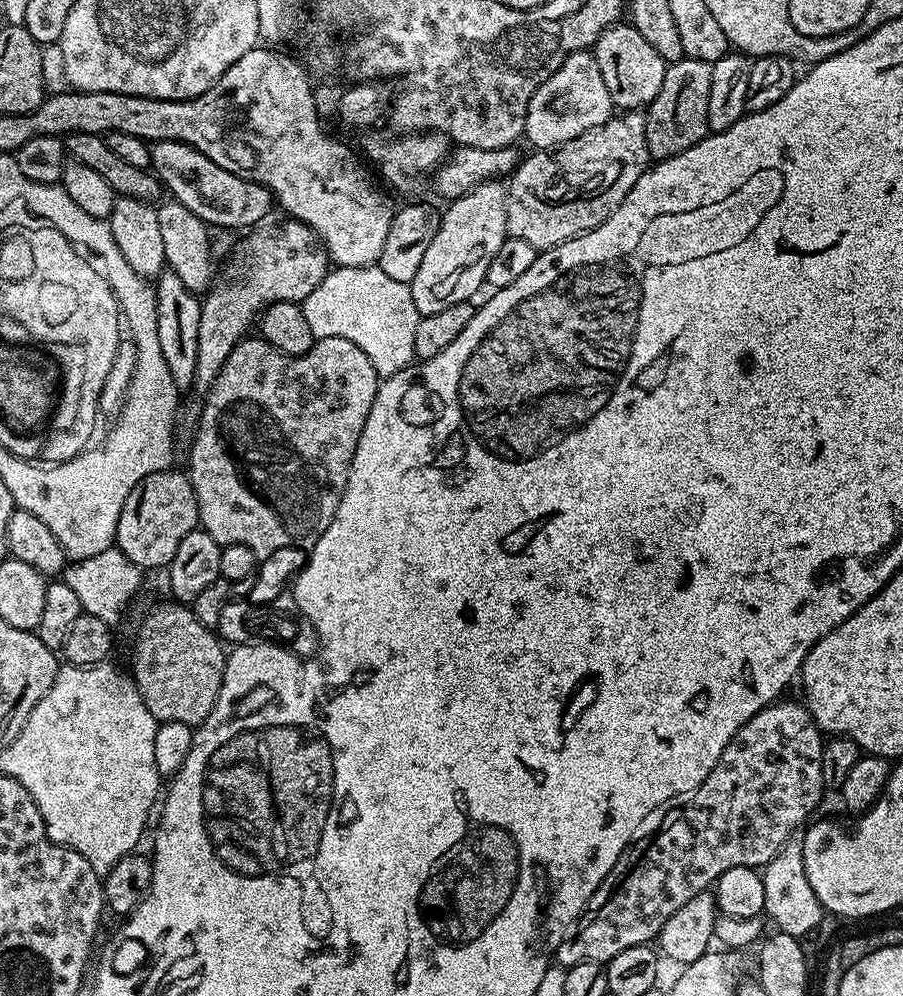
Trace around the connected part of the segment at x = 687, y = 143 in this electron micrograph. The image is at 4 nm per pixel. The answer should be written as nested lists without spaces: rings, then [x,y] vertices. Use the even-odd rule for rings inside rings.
[[[687,58],[671,61],[665,67],[662,90],[658,90],[658,98],[648,105],[644,118],[646,146],[653,161],[659,162],[674,154],[682,154],[682,150],[690,150],[690,146],[702,142],[709,135],[711,73],[711,64]]]

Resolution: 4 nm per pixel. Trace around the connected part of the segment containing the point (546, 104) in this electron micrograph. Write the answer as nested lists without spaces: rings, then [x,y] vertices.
[[[591,51],[575,52],[558,66],[534,90],[534,94],[528,103],[526,110],[526,122],[524,123],[524,136],[536,150],[556,148],[559,144],[570,142],[586,130],[594,130],[602,126],[614,115],[614,105],[610,98],[610,90],[606,90],[606,81],[602,73],[598,71],[598,62]]]

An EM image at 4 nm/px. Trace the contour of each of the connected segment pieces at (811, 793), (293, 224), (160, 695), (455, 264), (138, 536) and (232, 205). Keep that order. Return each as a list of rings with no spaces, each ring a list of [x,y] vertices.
[[[784,703],[768,705],[740,727],[738,734],[730,738],[726,750],[722,750],[722,758],[718,758],[702,786],[691,792],[681,803],[685,803],[681,808],[663,813],[664,821],[656,837],[645,848],[632,846],[621,856],[614,870],[610,870],[598,890],[594,890],[572,935],[558,946],[554,960],[559,967],[567,970],[582,962],[607,965],[608,961],[622,954],[622,950],[630,950],[630,946],[651,945],[659,937],[662,926],[666,926],[670,914],[686,906],[694,894],[709,891],[718,877],[726,870],[734,870],[734,866],[763,869],[793,839],[792,831],[803,829],[809,823],[808,815],[826,795],[822,782],[822,754],[826,740],[803,703]]]
[[[284,218],[281,224],[271,224],[257,227],[245,235],[249,236],[228,260],[224,281],[220,285],[217,283],[214,290],[203,297],[198,318],[198,366],[194,370],[194,388],[200,394],[207,393],[212,387],[222,366],[226,366],[226,358],[230,358],[230,350],[249,335],[248,327],[251,324],[253,327],[252,315],[256,311],[255,316],[276,301],[304,301],[314,294],[330,270],[328,251],[324,249],[320,235],[309,224],[291,218]]]
[[[180,602],[160,604],[140,624],[136,632],[136,657],[130,675],[140,690],[146,710],[157,722],[186,722],[198,726],[214,710],[226,648],[213,629],[194,618],[191,607]]]
[[[488,180],[485,184],[476,184],[474,190],[470,190],[465,196],[460,196],[447,205],[448,209],[443,209],[440,217],[440,229],[438,234],[434,234],[434,238],[430,241],[430,246],[426,246],[426,255],[422,258],[422,263],[418,265],[418,274],[414,274],[411,282],[412,297],[414,298],[414,306],[419,310],[421,316],[429,316],[430,314],[438,314],[438,310],[446,310],[446,306],[454,306],[463,300],[472,300],[475,292],[485,287],[488,279],[488,267],[494,258],[494,254],[498,254],[502,242],[508,239],[508,211],[506,210],[506,198],[508,197],[508,189],[500,180]]]
[[[176,471],[155,472],[147,476],[139,488],[130,490],[130,498],[126,498],[122,514],[118,514],[115,547],[140,569],[167,569],[174,554],[178,554],[182,538],[197,531],[200,523],[198,498],[194,494],[192,481],[183,471]]]
[[[158,140],[149,147],[148,153],[151,171],[166,189],[167,195],[213,229],[248,230],[269,219],[268,207],[273,207],[274,204],[269,188],[263,188],[246,178],[238,178],[238,174],[230,174],[230,170],[222,170],[218,162],[210,162],[206,154],[202,154],[192,145],[180,140]]]

